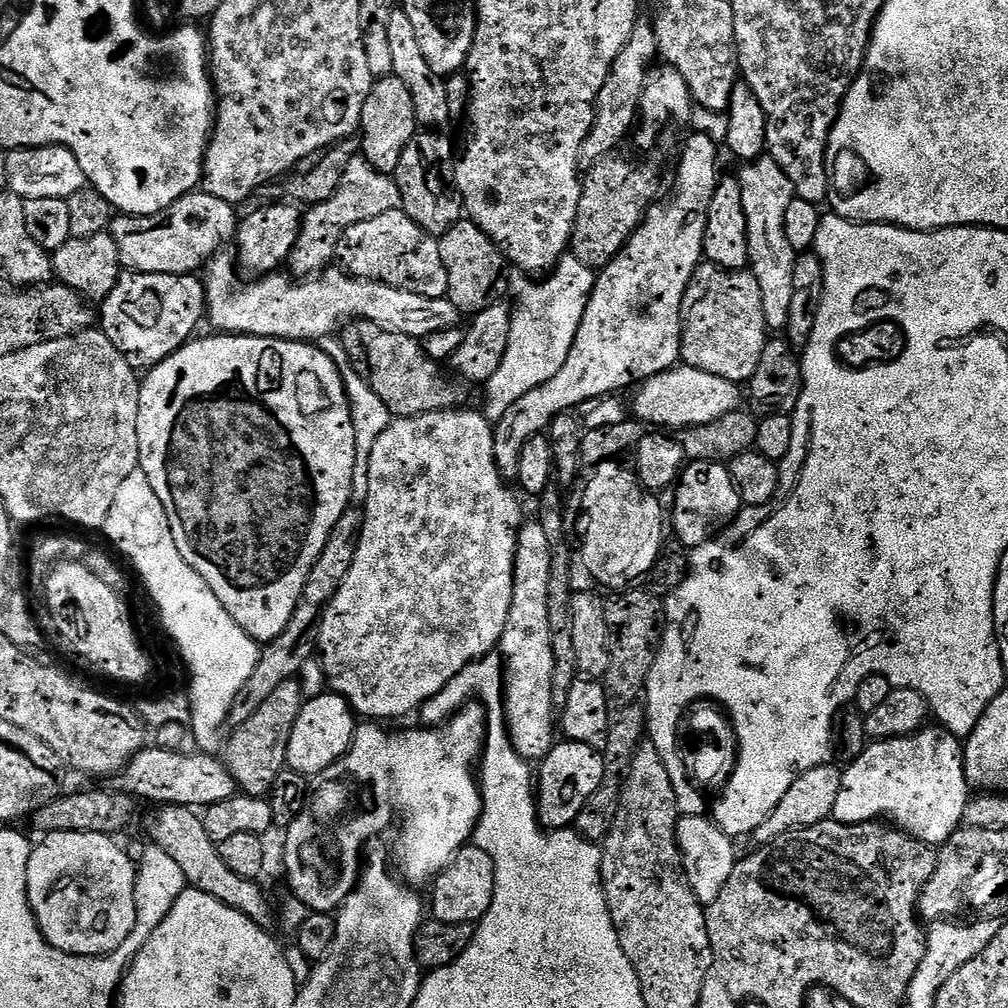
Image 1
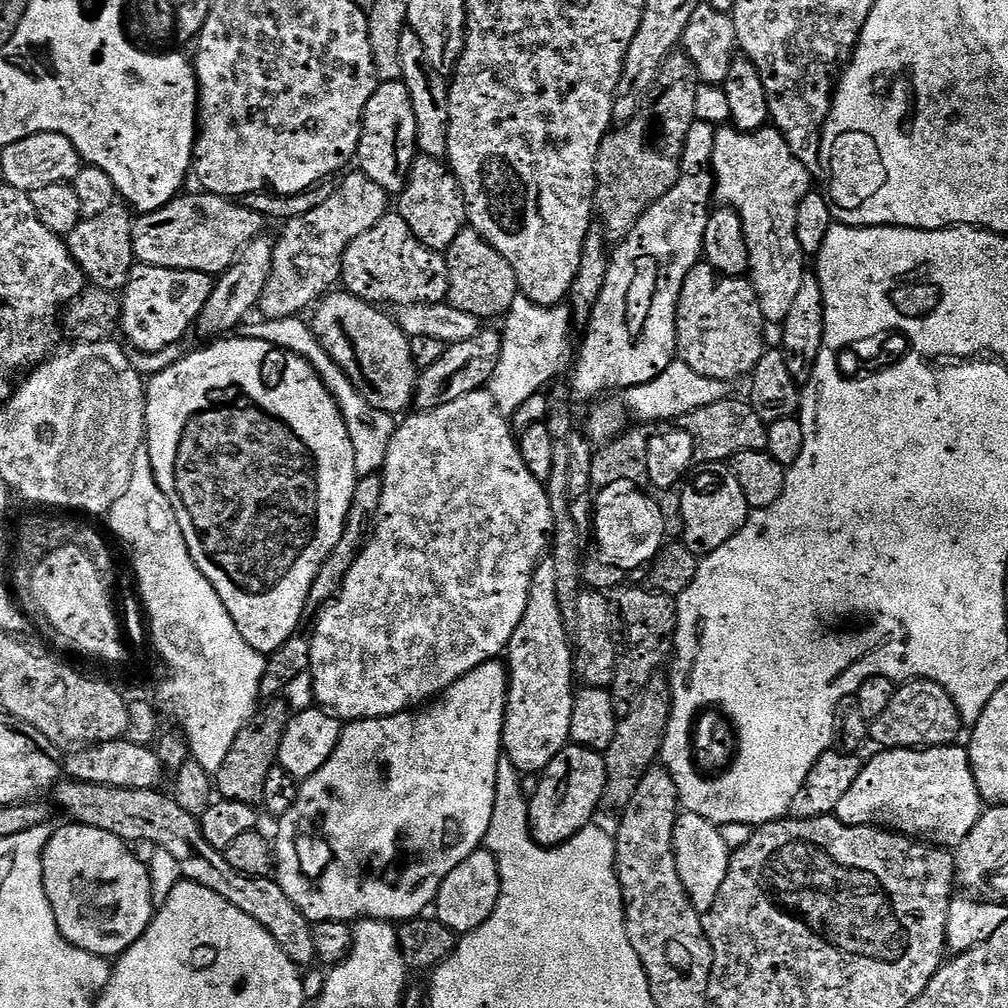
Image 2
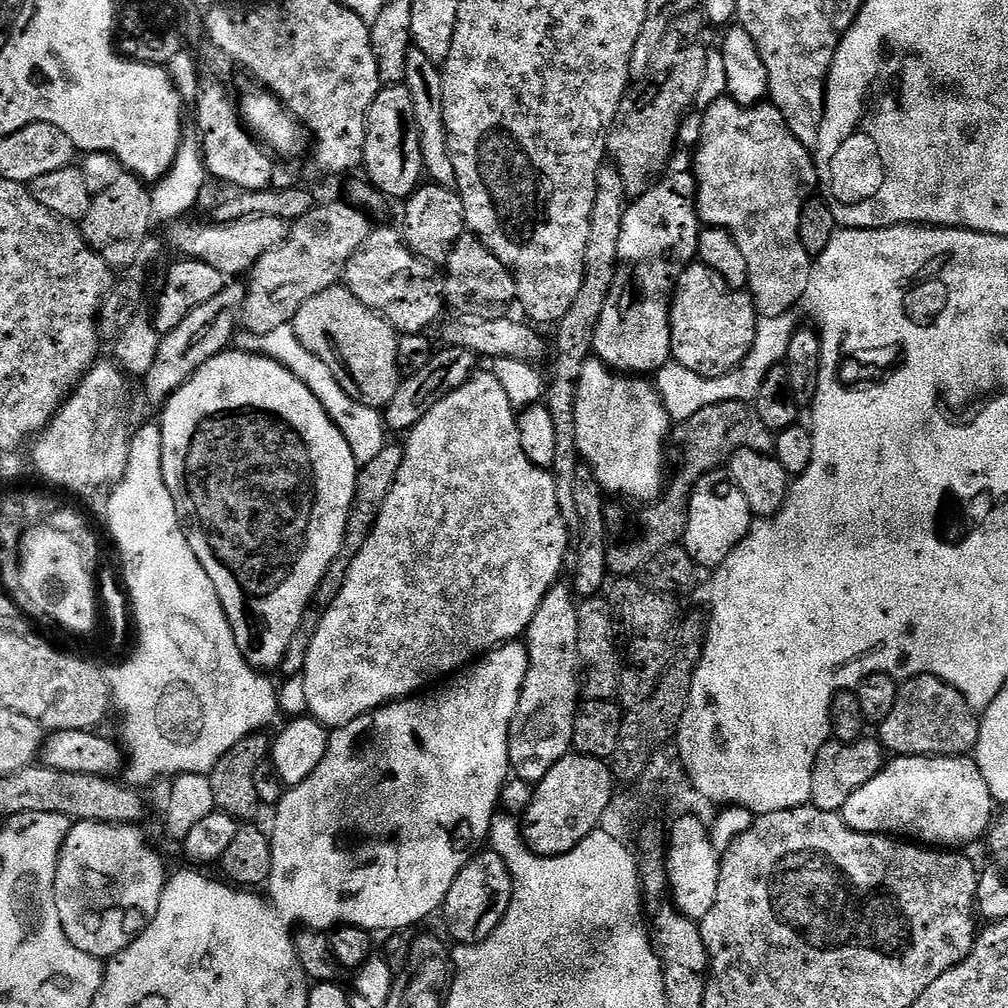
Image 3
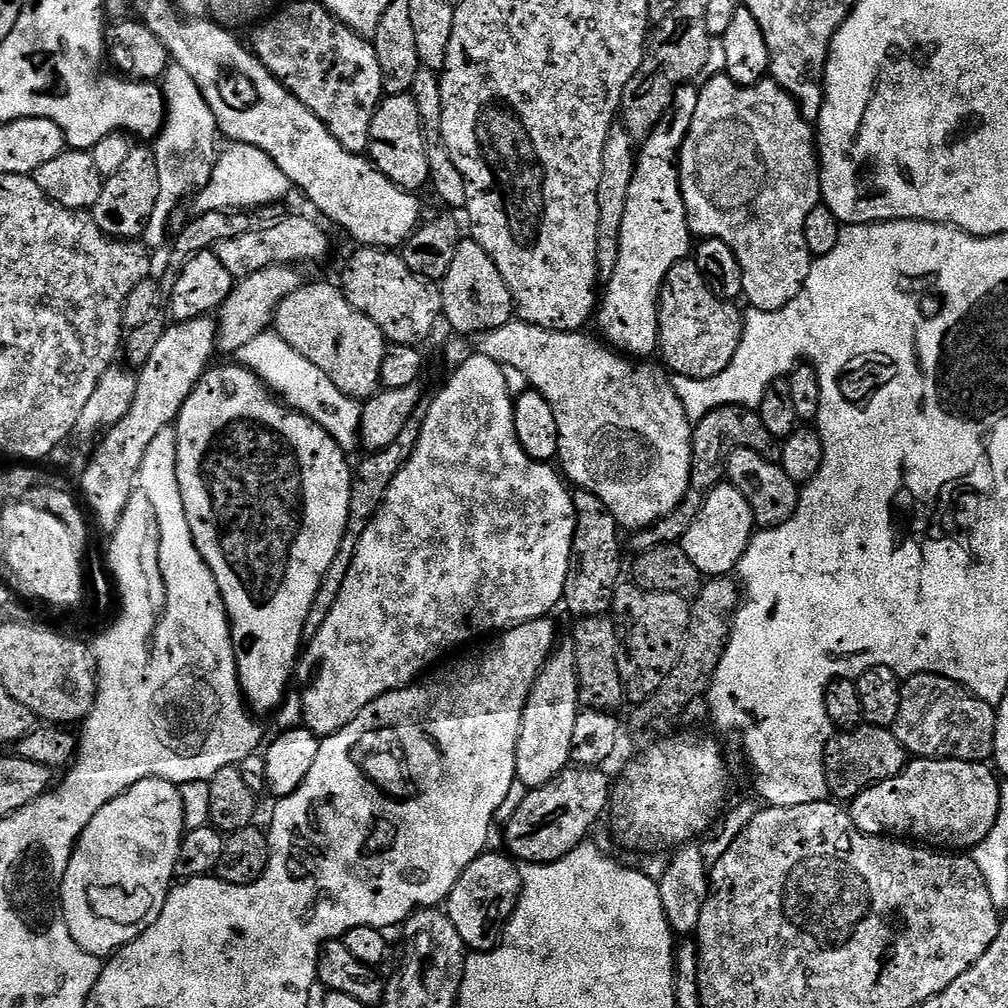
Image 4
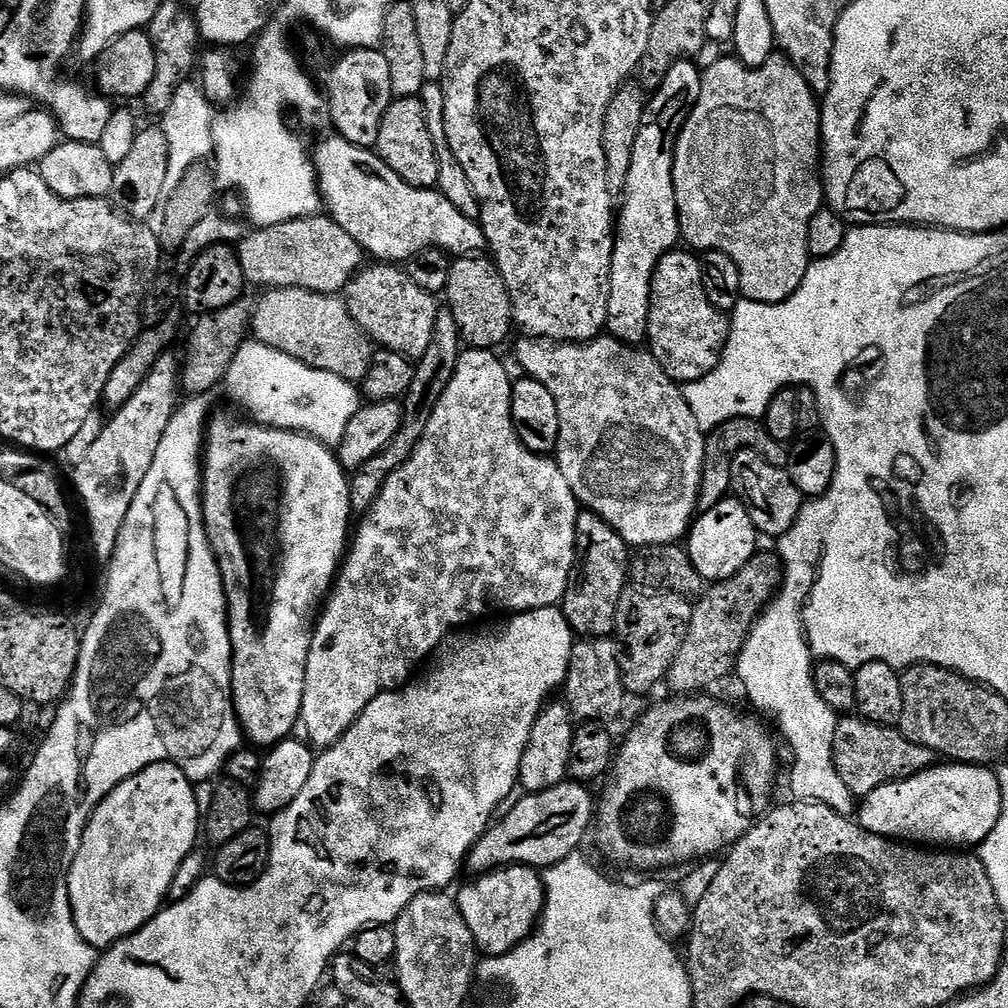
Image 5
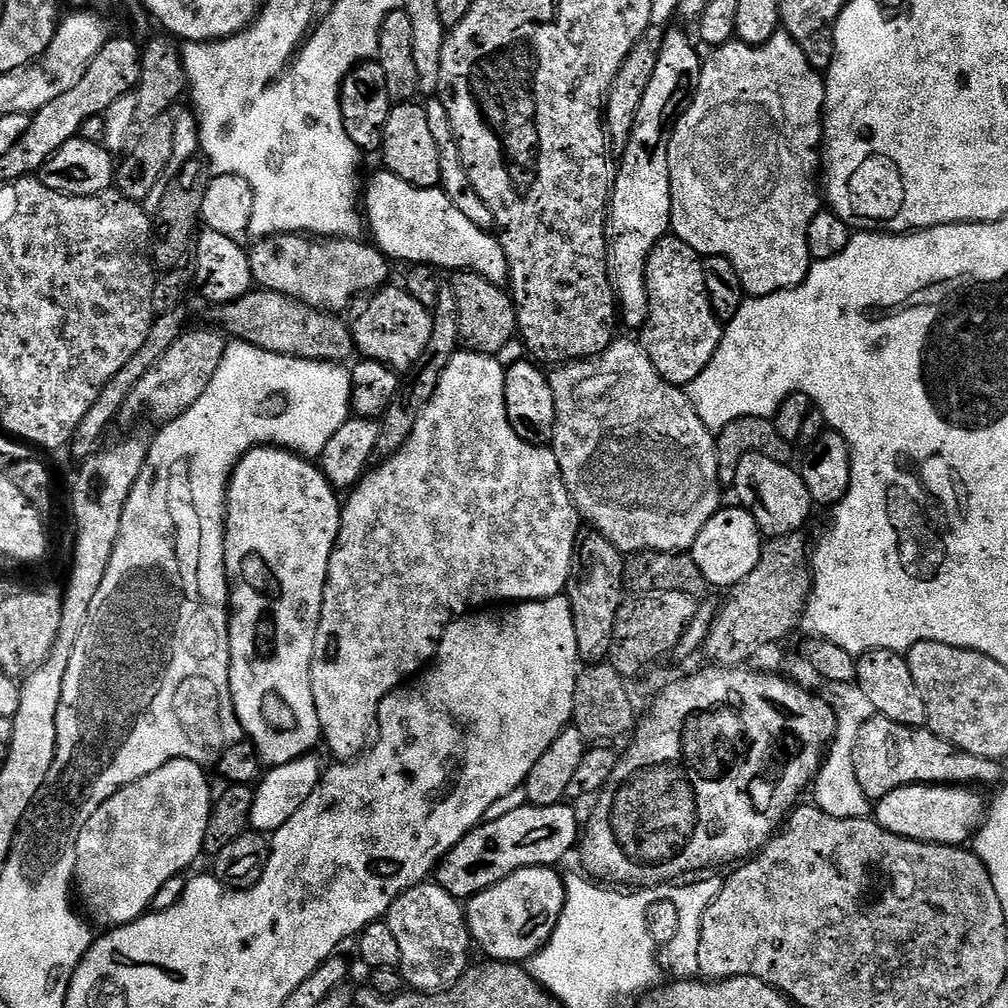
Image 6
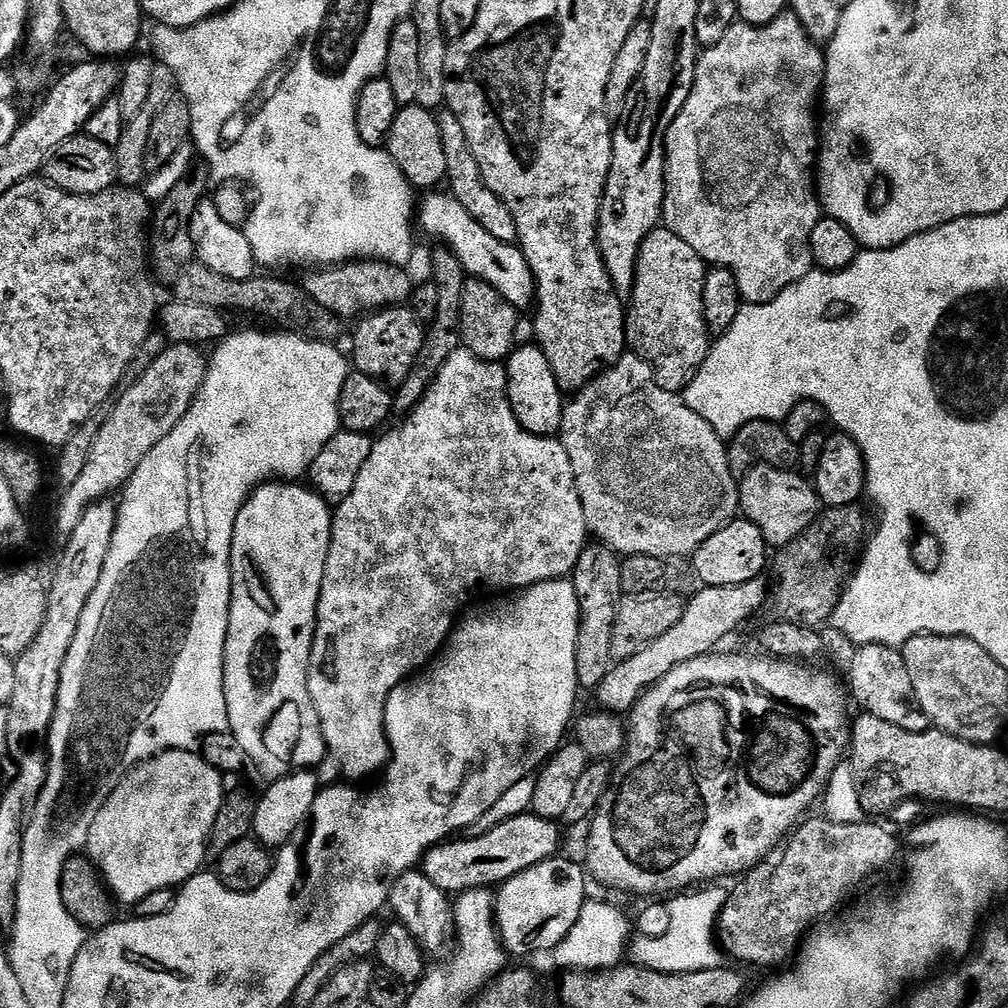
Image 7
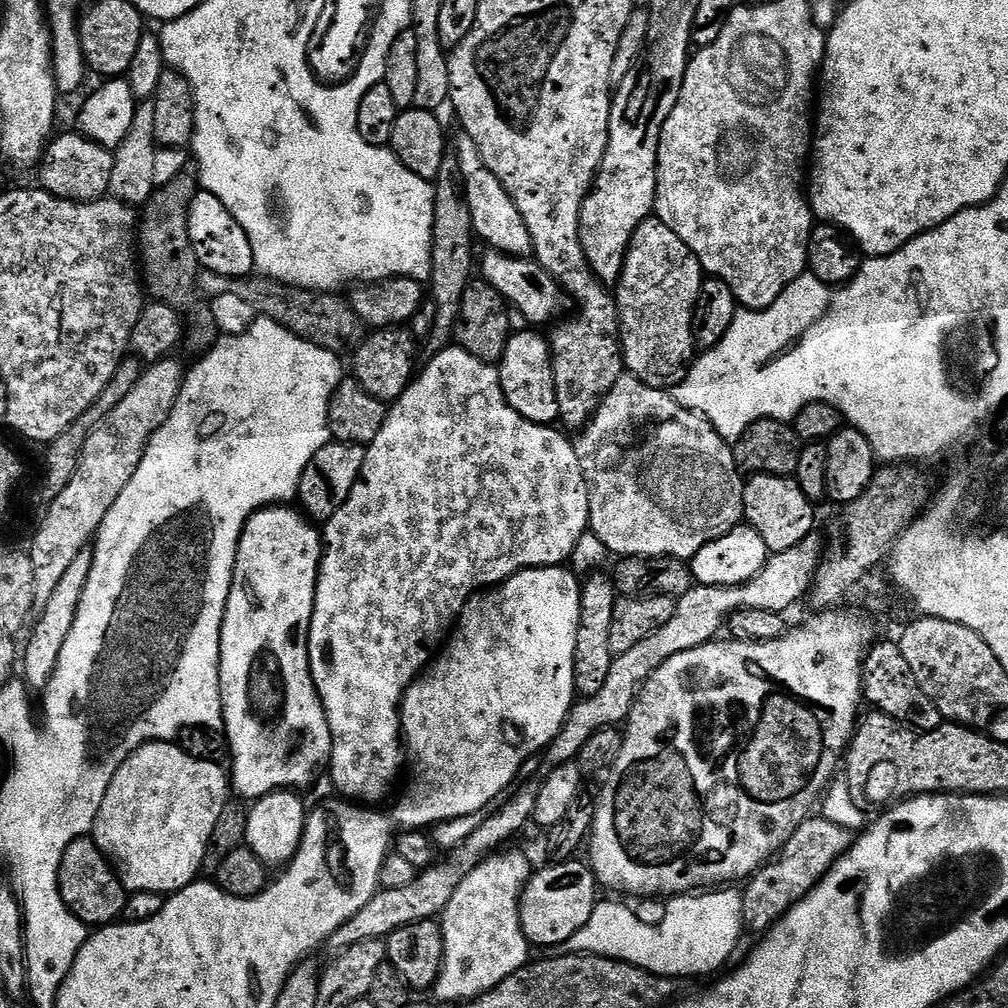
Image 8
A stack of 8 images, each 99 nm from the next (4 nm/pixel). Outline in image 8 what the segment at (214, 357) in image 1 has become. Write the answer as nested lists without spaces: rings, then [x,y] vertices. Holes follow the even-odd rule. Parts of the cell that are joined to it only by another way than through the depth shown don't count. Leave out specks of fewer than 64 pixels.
[[[262,508],[246,522],[238,542],[230,598],[222,618],[220,693],[224,711],[223,733],[232,760],[230,788],[235,795],[237,792],[245,796],[240,798],[248,802],[258,801],[272,792],[301,790],[315,782],[316,775],[329,767],[332,758],[330,726],[312,681],[308,657],[308,635],[314,614],[316,579],[320,573],[322,532],[307,515],[293,508]]]

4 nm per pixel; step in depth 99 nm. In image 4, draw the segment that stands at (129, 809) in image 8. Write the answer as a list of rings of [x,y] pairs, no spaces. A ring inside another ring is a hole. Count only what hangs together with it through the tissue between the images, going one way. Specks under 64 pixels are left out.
[[[151,776],[134,786],[130,786],[130,790],[126,790],[118,798],[108,800],[102,806],[102,810],[98,810],[98,814],[94,814],[94,818],[90,818],[86,830],[82,830],[82,834],[76,843],[76,849],[72,851],[70,866],[66,866],[64,881],[60,883],[60,909],[64,912],[66,926],[74,938],[74,942],[78,942],[78,946],[82,946],[82,950],[101,958],[111,957],[119,952],[120,949],[125,948],[130,942],[134,942],[134,938],[138,938],[151,924],[158,922],[158,914],[162,914],[162,906],[168,901],[168,894],[174,887],[178,850],[182,846],[186,831],[186,823],[184,824],[184,796],[180,792],[183,791],[177,785],[170,783],[169,780]]]

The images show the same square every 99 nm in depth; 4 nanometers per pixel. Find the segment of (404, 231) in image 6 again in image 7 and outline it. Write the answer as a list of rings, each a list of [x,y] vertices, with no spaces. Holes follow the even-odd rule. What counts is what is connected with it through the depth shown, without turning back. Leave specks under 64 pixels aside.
[[[428,194],[424,201],[418,204],[418,228],[421,233],[425,232],[428,236],[433,236],[443,247],[449,248],[458,258],[458,262],[462,262],[465,273],[473,280],[481,280],[490,286],[494,286],[494,290],[498,290],[498,294],[502,294],[502,298],[506,298],[506,302],[510,302],[518,310],[524,308],[531,309],[534,304],[536,295],[536,283],[532,280],[532,271],[524,257],[524,251],[516,244],[507,244],[504,240],[494,238],[494,234],[489,234],[487,230],[482,230],[482,226],[478,222],[474,222],[474,218],[470,218],[469,212],[462,207],[462,202],[458,202],[450,194],[444,196],[436,196],[440,194]]]

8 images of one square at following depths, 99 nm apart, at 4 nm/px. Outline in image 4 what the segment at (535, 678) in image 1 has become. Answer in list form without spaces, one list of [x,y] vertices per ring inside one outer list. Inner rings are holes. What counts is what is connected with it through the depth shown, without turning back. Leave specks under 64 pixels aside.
[[[564,638],[553,648],[522,710],[522,726],[516,747],[516,778],[528,789],[546,786],[572,764],[574,722],[582,710],[576,673],[576,644]]]

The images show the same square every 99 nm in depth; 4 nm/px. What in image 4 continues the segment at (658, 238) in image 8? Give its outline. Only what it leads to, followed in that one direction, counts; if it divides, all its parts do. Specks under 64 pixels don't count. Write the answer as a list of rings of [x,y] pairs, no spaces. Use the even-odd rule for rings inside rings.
[[[695,259],[679,260],[666,274],[664,285],[660,291],[660,342],[659,355],[664,355],[663,363],[669,373],[677,377],[685,376],[691,380],[709,380],[734,358],[740,351],[740,343],[744,337],[744,316],[736,309],[737,305],[731,300],[721,300],[714,294],[712,287],[706,282],[702,270],[698,270]]]

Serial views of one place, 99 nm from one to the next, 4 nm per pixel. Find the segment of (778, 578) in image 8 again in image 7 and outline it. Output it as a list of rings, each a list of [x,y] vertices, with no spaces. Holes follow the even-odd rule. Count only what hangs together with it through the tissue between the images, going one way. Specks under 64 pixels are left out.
[[[757,578],[750,582],[742,582],[738,586],[704,587],[694,594],[684,606],[682,618],[678,618],[675,626],[670,626],[666,634],[654,638],[638,654],[631,658],[613,663],[611,670],[602,678],[600,687],[595,689],[594,696],[601,709],[613,714],[628,714],[636,707],[640,697],[658,683],[670,670],[682,666],[682,662],[690,662],[699,656],[706,656],[717,651],[720,640],[724,640],[735,628],[740,627],[760,607],[770,600],[770,584],[767,579]]]

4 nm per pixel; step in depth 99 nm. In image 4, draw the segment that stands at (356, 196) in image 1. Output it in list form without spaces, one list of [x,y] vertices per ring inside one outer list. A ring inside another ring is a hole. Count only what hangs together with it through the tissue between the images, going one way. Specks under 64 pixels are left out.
[[[279,264],[236,280],[215,319],[217,353],[234,354],[238,350],[242,350],[242,346],[246,346],[246,342],[254,342],[254,338],[258,338],[258,334],[269,331],[273,327],[278,306],[287,296],[294,294],[294,290],[300,288],[302,283],[300,272],[299,267]]]

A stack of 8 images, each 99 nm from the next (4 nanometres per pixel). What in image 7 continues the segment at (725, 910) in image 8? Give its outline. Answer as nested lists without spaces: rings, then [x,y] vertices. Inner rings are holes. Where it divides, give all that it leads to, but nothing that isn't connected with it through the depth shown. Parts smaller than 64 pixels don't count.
[[[708,886],[673,897],[668,904],[671,910],[670,930],[659,938],[646,938],[641,935],[635,937],[628,951],[631,961],[640,968],[654,970],[656,973],[690,973],[721,967],[724,956],[716,941],[716,929],[728,892],[726,888],[716,887],[720,886]]]

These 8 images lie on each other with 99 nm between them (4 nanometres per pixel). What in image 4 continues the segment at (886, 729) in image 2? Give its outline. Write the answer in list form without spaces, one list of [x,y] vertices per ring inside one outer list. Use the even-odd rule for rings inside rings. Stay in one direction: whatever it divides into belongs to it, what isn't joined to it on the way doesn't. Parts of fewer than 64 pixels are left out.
[[[933,672],[907,677],[900,685],[902,706],[891,732],[913,757],[922,760],[965,760],[988,762],[993,759],[996,708],[969,692],[958,682]]]

